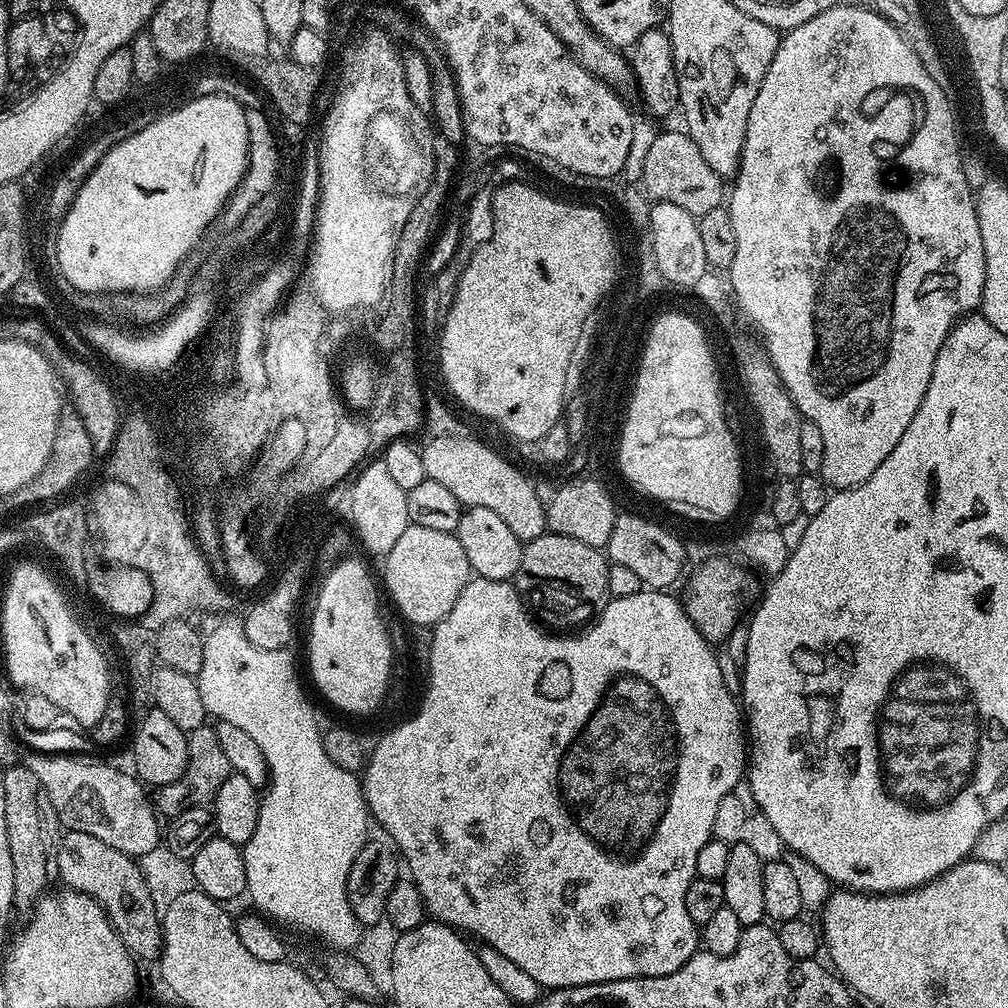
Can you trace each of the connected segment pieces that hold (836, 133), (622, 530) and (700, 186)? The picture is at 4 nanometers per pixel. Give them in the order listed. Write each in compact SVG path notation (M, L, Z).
M846 2L842 6L822 10L822 14L814 14L814 18L810 18L810 22L802 22L802 26L794 26L783 33L778 50L770 62L770 70L766 70L766 78L762 78L762 86L758 86L758 95L754 97L754 106L750 106L750 118L746 122L746 138L740 151L740 170L731 181L730 195L726 200L730 222L734 222L734 238L736 239L734 252L737 256L733 269L733 279L740 295L740 302L748 316L752 316L753 320L760 324L760 328L764 329L764 336L767 336L768 347L772 352L772 360L776 361L777 368L780 368L780 372L783 373L783 387L790 394L793 402L796 403L801 417L804 420L814 422L814 426L818 426L818 430L822 430L824 449L822 450L822 466L819 475L827 487L832 490L853 488L866 482L866 478L870 478L870 474L874 474L874 470L878 470L878 466L882 466L882 462L886 462L886 454L890 454L890 450L894 450L894 446L898 446L898 438L902 438L906 426L910 426L910 418L914 418L918 406L922 406L922 398L926 394L926 386L930 384L930 374L934 370L934 358L938 356L942 342L946 340L957 320L975 313L979 309L982 286L986 282L986 258L982 254L982 234L978 230L974 188L968 185L968 176L964 173L964 170L966 171L965 161L958 158L958 145L955 142L951 125L952 119L950 119L952 108L949 104L943 104L945 87L941 81L935 80L928 73L926 66L922 66L918 54L914 54L914 50L904 41L900 31L885 16L880 15L871 7L868 8L859 8L852 2Z
M624 510L617 515L614 530L610 530L610 542L606 555L611 563L626 566L633 574L638 574L641 585L652 590L668 590L671 584L685 571L682 550L685 541L675 531L663 528L644 516L635 516L635 511Z
M657 131L646 157L646 166L642 166L640 180L643 191L653 201L674 202L674 206L682 206L682 210L698 218L725 203L726 184L721 176L714 174L712 167L706 163L706 158L702 158L702 150L698 150L687 131L679 131Z

